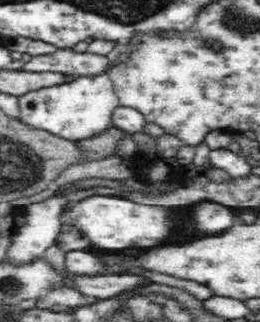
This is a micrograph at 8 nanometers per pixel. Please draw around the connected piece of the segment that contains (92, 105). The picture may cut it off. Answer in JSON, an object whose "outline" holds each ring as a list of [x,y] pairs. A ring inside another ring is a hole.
{"outline":[[[107,72],[79,76],[71,83],[32,90],[18,96],[20,121],[29,127],[72,141],[95,139],[114,127],[113,110],[121,103]]]}

